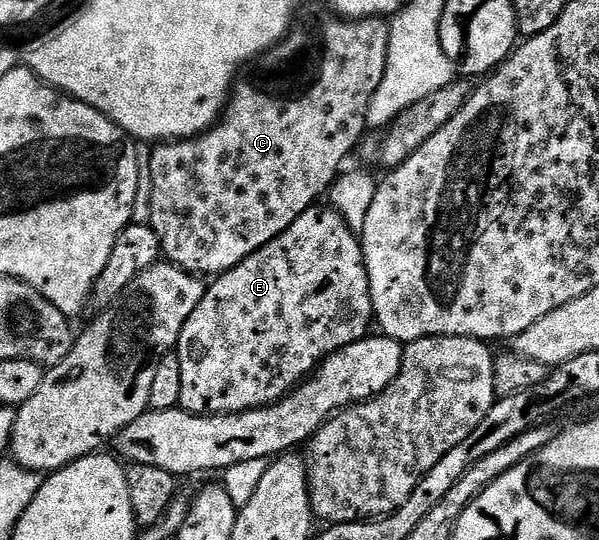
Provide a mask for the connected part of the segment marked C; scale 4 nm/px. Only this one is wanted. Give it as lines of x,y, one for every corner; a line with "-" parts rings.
368,18
366,20
334,19
321,21
316,26
315,32
298,32
298,30
288,32
275,47
258,57
257,63
250,69
250,72
252,71
251,76
245,77
246,75
244,75
234,85
221,119
214,126
208,128
206,132
186,140
159,142
152,147
155,149
149,153
151,162
150,225
157,234
162,255
170,263
203,278
214,278
228,272
230,268
235,268
242,260
253,255
258,248
264,248
270,240
281,235
304,210
312,207
318,201
315,199
322,192
324,195
335,183
344,167
344,165
342,166
343,159
355,147
355,151
360,147
361,141
364,139
364,137
362,138
363,132
368,131
367,111
369,110
369,102
373,98
373,94
377,94
377,86
381,86
381,78
385,78
391,30
388,21
383,18

